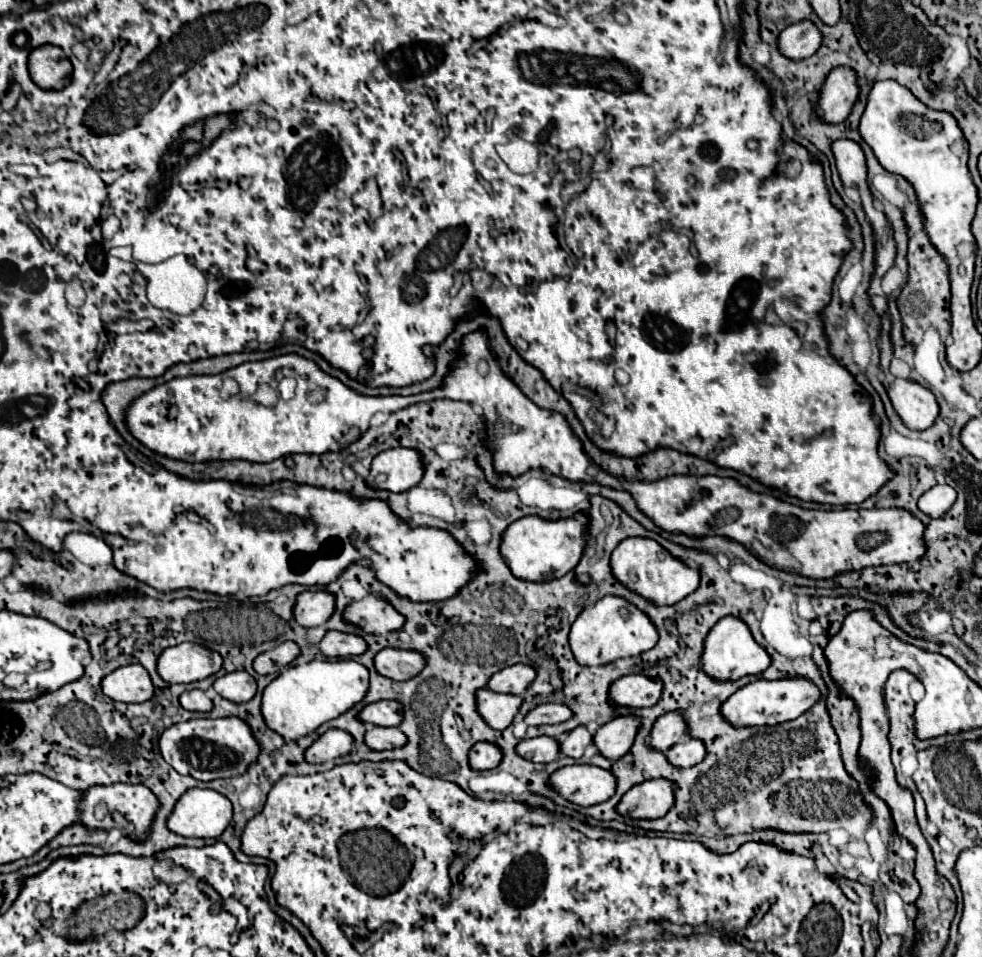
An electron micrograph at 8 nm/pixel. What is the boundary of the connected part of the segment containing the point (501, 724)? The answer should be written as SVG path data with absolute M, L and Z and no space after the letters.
M482 688L476 692L476 702L478 702L480 716L494 730L504 730L512 724L514 716L518 714L518 710L522 706L522 696L500 694L490 688Z

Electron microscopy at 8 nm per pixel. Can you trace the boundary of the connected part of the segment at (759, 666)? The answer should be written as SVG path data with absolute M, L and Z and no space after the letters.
M736 616L722 618L706 636L706 652L702 654L702 668L716 680L736 680L746 674L762 674L770 666L768 652L754 640L746 622Z

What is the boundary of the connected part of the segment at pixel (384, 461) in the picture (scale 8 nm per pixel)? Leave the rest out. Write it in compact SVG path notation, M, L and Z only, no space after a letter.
M398 446L380 452L374 458L366 482L376 488L386 488L390 492L406 492L422 480L424 468L426 462L420 450Z

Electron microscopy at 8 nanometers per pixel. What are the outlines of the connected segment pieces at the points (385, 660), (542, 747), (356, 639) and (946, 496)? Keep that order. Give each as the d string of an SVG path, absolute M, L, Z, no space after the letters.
M384 648L374 658L376 670L392 680L410 680L426 666L426 658L416 650Z
M538 736L538 738L530 738L530 740L522 740L518 744L518 754L528 758L528 760L534 760L534 762L548 764L560 754L560 742L550 738L550 736Z
M328 632L320 642L320 650L330 658L346 658L346 656L364 654L368 650L368 644L362 636L356 634Z
M936 484L928 492L924 492L918 500L918 508L928 516L942 516L956 500L956 490L948 484Z

